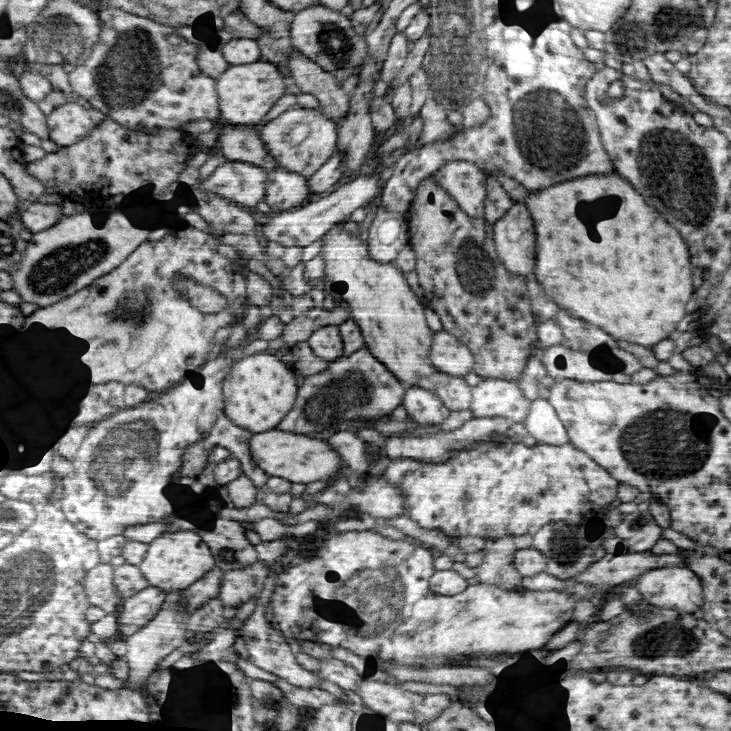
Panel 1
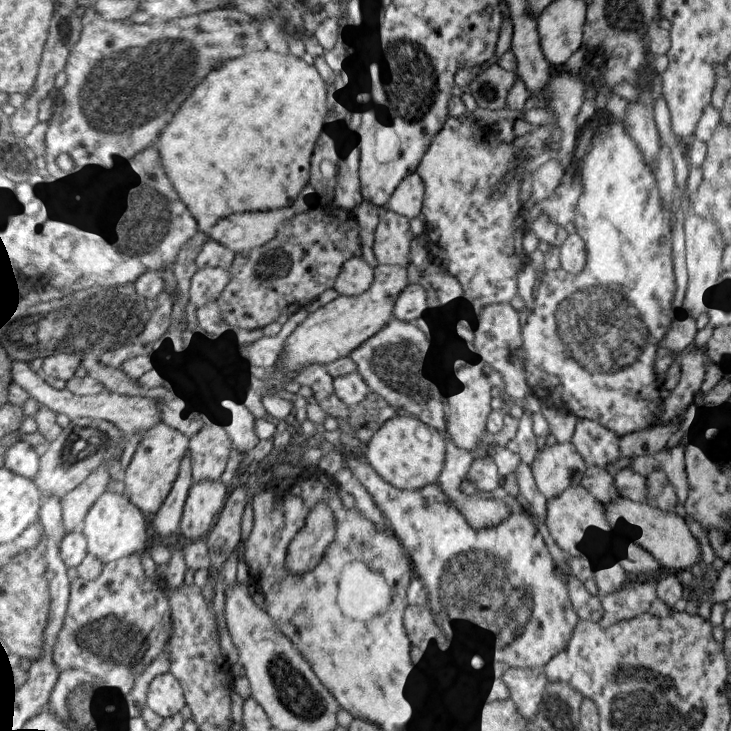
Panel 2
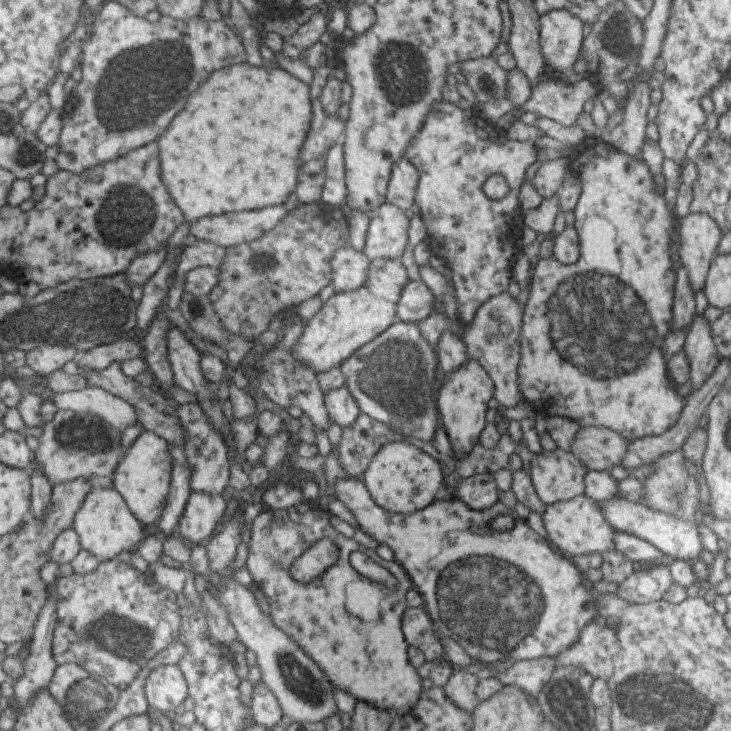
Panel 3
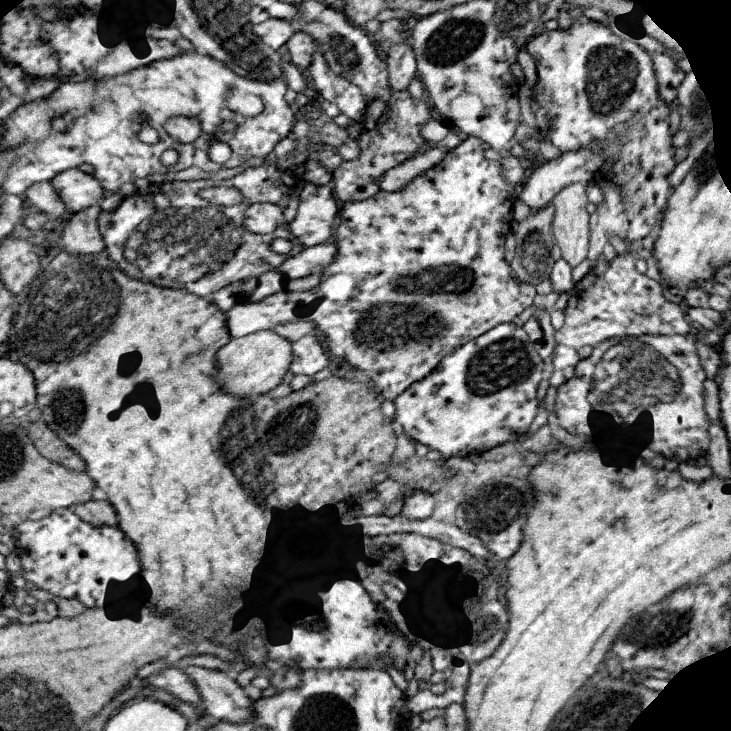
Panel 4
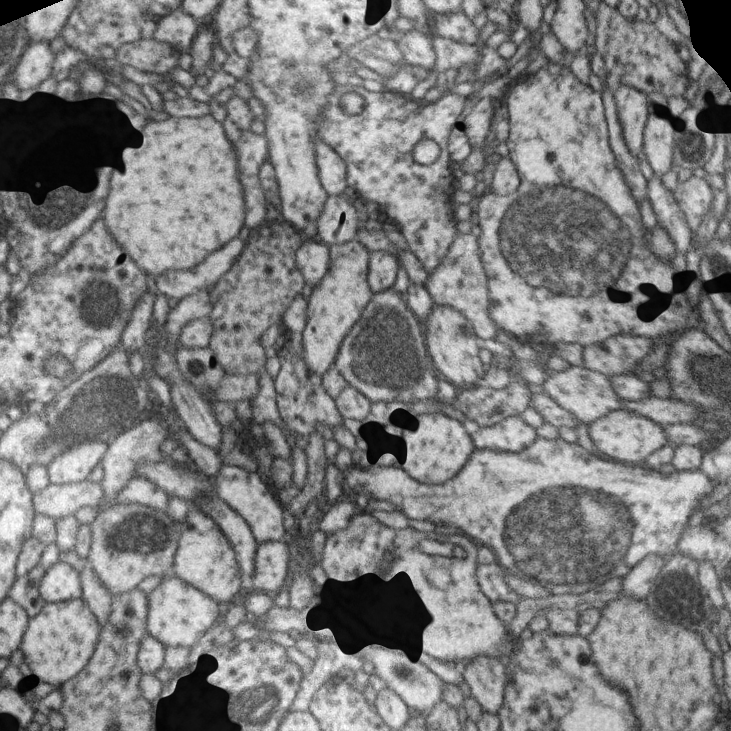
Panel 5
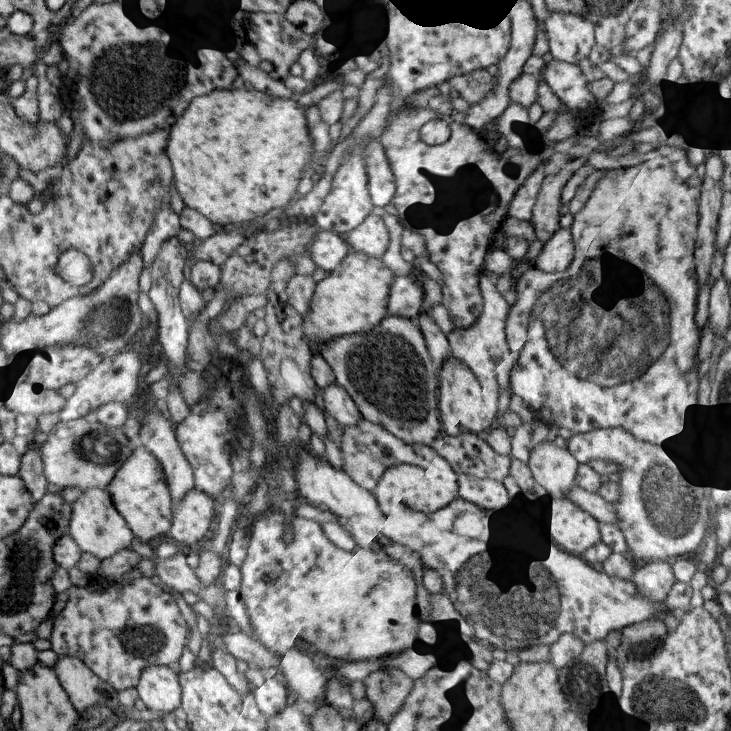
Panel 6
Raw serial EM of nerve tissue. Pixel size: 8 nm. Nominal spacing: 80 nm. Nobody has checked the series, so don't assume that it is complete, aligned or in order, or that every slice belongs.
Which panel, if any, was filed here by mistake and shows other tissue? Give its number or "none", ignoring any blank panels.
4

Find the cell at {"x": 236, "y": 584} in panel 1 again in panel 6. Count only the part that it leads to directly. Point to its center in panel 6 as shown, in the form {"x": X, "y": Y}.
{"x": 662, "y": 510}

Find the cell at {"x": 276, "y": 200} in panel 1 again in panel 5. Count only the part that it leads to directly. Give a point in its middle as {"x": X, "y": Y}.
{"x": 248, "y": 493}

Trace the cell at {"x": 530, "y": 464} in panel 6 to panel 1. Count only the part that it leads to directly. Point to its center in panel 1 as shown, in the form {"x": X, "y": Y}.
{"x": 231, "y": 549}

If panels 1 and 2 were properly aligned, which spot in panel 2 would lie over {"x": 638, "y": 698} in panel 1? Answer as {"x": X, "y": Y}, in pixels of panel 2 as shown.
{"x": 683, "y": 22}

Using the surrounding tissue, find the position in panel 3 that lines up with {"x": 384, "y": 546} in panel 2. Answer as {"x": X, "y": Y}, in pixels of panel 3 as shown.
{"x": 382, "y": 563}

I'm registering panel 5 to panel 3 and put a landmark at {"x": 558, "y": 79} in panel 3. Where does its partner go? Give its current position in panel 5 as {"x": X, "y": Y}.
{"x": 454, "y": 32}

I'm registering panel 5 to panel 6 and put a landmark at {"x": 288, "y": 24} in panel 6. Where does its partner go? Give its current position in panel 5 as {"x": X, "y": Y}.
{"x": 165, "y": 40}

